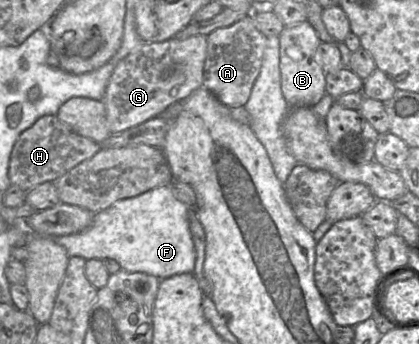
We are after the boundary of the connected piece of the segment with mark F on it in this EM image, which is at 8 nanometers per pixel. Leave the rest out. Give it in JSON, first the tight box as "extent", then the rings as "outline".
{"extent":[47,184,196,280],"outline":[[[167,184],[118,200],[94,213],[92,224],[82,232],[47,237],[63,246],[70,257],[113,259],[128,272],[143,272],[162,280],[194,271],[196,252],[188,212],[189,207],[176,199],[171,184]]]}

